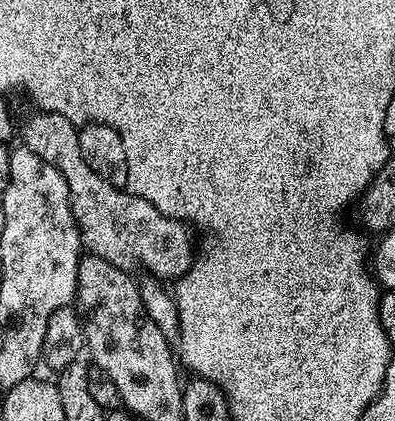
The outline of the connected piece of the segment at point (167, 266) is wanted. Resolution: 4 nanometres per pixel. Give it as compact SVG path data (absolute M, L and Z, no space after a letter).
M38 110L37 115L33 115L25 123L25 128L20 128L19 135L22 135L24 146L30 147L43 161L55 165L67 181L67 189L71 197L71 209L75 213L75 219L81 230L81 242L84 250L91 255L98 255L103 261L115 265L119 269L130 273L137 273L142 267L145 273L153 276L157 280L176 281L182 275L189 272L193 266L195 250L193 251L193 235L188 226L182 220L165 215L151 201L147 201L138 195L130 195L128 190L111 185L83 161L83 153L79 149L79 137L77 136L78 128L67 117L56 115L54 111Z

